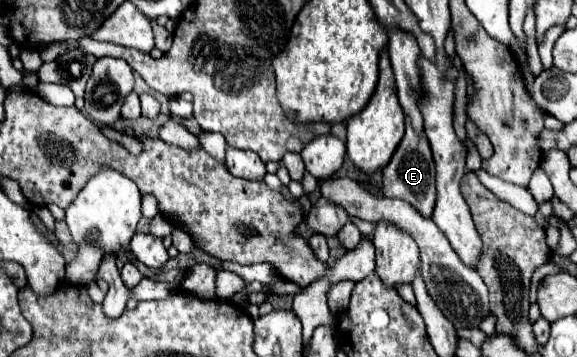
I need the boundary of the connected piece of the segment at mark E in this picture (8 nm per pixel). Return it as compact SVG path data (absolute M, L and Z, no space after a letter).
M406 117L406 133L404 133L400 145L396 147L396 151L394 151L388 167L384 167L382 175L384 175L382 193L386 197L404 199L404 201L412 203L412 207L416 207L422 215L426 215L426 217L432 215L434 201L436 201L434 161L432 161L432 153L430 153L430 145L428 145L426 135L424 133L416 133L408 117Z

